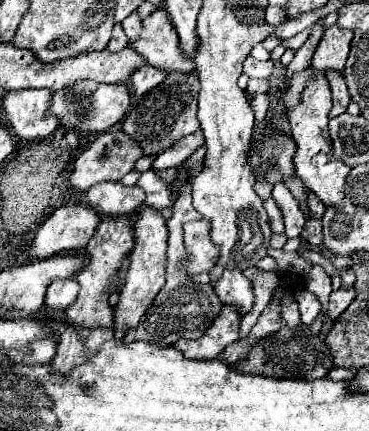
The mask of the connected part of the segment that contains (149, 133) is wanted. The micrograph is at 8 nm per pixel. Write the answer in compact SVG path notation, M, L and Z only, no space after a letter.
M171 73L161 85L157 85L147 97L139 99L129 115L123 121L123 131L133 137L145 155L159 155L169 149L175 141L195 133L201 125L197 121L197 95L199 95L199 77L185 73Z

